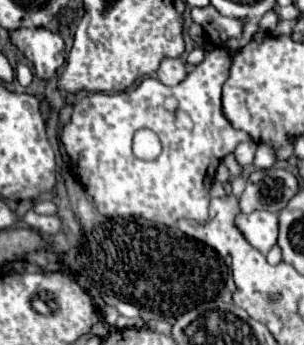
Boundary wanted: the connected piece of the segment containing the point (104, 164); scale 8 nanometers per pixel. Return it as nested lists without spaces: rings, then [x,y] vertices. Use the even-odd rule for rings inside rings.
[[[210,49],[204,61],[196,65],[188,73],[188,77],[174,87],[166,87],[158,79],[144,77],[136,85],[136,89],[126,89],[120,93],[88,93],[86,97],[74,103],[72,117],[60,133],[60,141],[66,151],[76,151],[78,179],[84,191],[94,199],[100,215],[109,218],[140,217],[162,225],[176,225],[180,219],[192,219],[198,223],[208,219],[210,187],[220,159],[232,153],[240,141],[252,141],[248,133],[234,129],[222,113],[220,99],[222,85],[228,77],[228,69],[228,51]],[[170,97],[176,101],[174,111],[166,107],[166,101]],[[142,127],[158,133],[162,141],[162,153],[154,161],[140,161],[132,155],[132,135]]]

